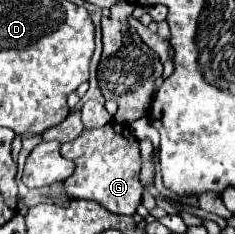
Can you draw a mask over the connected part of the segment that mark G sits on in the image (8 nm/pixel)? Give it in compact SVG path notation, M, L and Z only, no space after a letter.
M111 121L109 125L103 125L99 129L83 129L83 133L75 141L61 145L61 155L77 163L75 173L69 177L69 181L63 183L65 193L71 193L77 199L97 201L117 215L133 215L141 205L143 185L139 181L139 143L127 125Z

